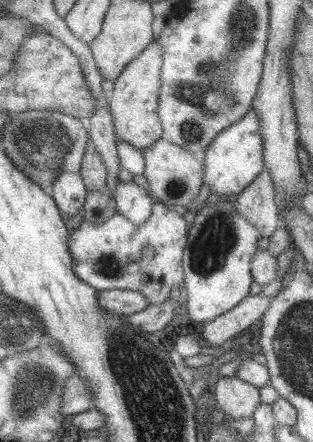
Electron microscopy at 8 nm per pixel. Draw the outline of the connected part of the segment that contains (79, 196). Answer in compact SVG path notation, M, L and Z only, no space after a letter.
M66 171L58 176L52 195L64 213L74 215L86 206L88 193L89 189L81 172Z

